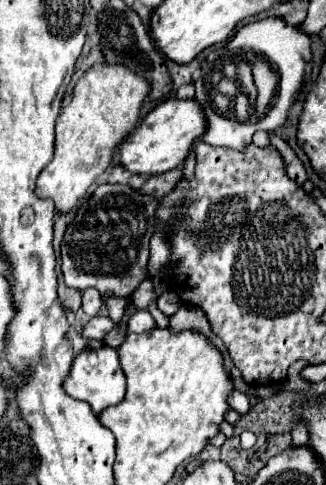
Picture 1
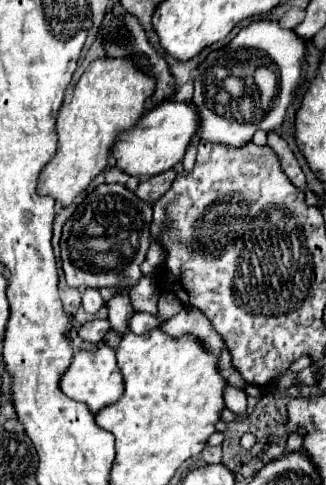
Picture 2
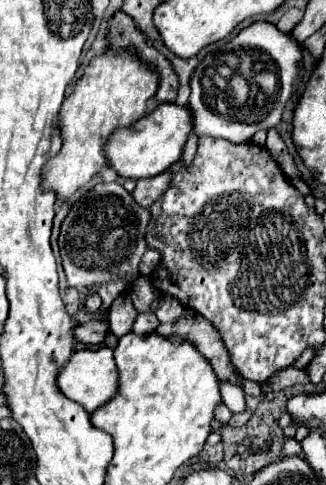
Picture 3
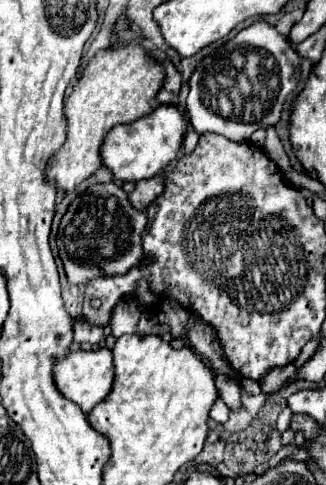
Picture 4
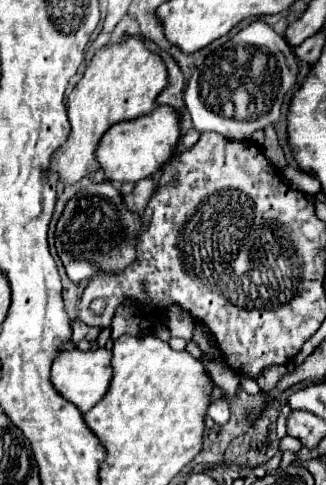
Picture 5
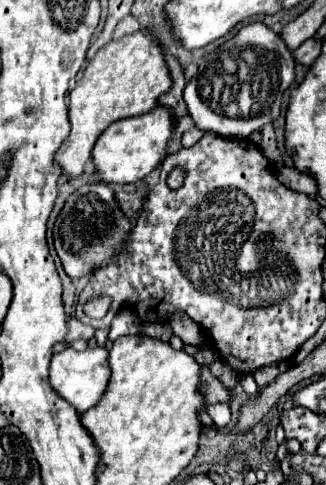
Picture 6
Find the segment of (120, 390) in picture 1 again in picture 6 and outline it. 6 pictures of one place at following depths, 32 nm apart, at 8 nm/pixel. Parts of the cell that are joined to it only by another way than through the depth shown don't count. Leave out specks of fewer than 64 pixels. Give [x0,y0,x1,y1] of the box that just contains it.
[50,346,110,412]

